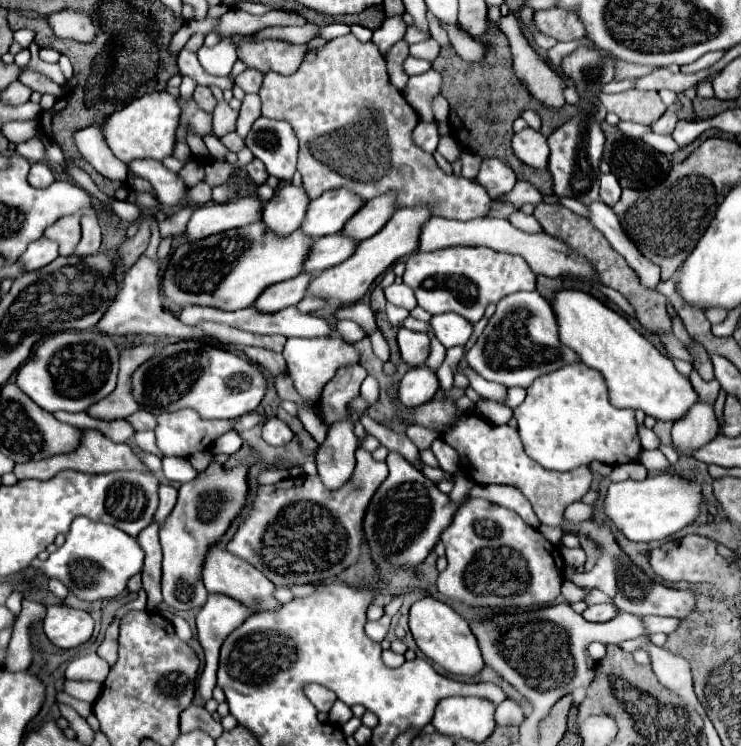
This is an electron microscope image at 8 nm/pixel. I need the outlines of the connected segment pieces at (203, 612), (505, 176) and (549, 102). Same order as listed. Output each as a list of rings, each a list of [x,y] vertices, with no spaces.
[[[209,594],[209,600],[207,604],[199,610],[197,614],[197,638],[205,650],[205,670],[203,674],[199,676],[197,680],[197,690],[199,694],[203,696],[203,700],[209,700],[211,698],[211,692],[217,684],[217,666],[219,666],[219,648],[223,644],[223,640],[235,630],[239,628],[251,614],[255,614],[257,610],[255,608],[249,608],[249,606],[243,606],[239,602],[235,602],[233,598],[227,598],[225,594]]]
[[[489,158],[481,162],[481,170],[477,174],[477,182],[487,190],[487,194],[495,200],[501,194],[507,194],[513,190],[517,178],[511,168],[503,166],[503,162]]]
[[[507,14],[507,16],[501,16],[499,18],[499,28],[501,32],[507,36],[509,40],[509,46],[511,46],[511,56],[513,56],[513,68],[515,68],[515,74],[517,78],[527,86],[527,90],[547,108],[563,108],[565,106],[565,96],[563,96],[563,90],[567,88],[565,84],[565,78],[561,74],[557,74],[533,48],[531,44],[527,42],[527,38],[523,36],[521,32],[521,22],[515,14]]]

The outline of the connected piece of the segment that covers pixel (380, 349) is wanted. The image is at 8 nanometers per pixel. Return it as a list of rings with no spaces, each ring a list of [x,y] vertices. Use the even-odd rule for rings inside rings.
[[[375,330],[369,338],[371,338],[371,342],[373,342],[373,352],[375,352],[383,362],[387,362],[387,360],[389,360],[389,344],[387,344],[387,340],[383,338],[383,334],[381,334],[379,330]]]

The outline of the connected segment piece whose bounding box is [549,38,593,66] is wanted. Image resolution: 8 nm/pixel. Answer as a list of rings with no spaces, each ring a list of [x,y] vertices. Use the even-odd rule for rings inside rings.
[[[583,38],[583,40],[577,40],[577,42],[557,42],[551,50],[549,50],[549,64],[553,64],[553,66],[559,66],[561,64],[561,58],[565,56],[565,54],[569,54],[569,52],[573,52],[577,46],[581,46],[581,44],[587,44],[587,46],[593,46],[587,38]]]

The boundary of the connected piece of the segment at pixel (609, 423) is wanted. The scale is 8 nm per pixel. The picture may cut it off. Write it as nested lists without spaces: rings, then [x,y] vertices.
[[[583,362],[539,376],[527,388],[527,398],[513,410],[513,416],[519,422],[519,436],[527,454],[547,470],[567,472],[593,460],[611,466],[639,462],[641,442],[635,412],[615,408],[607,398],[603,376]]]

